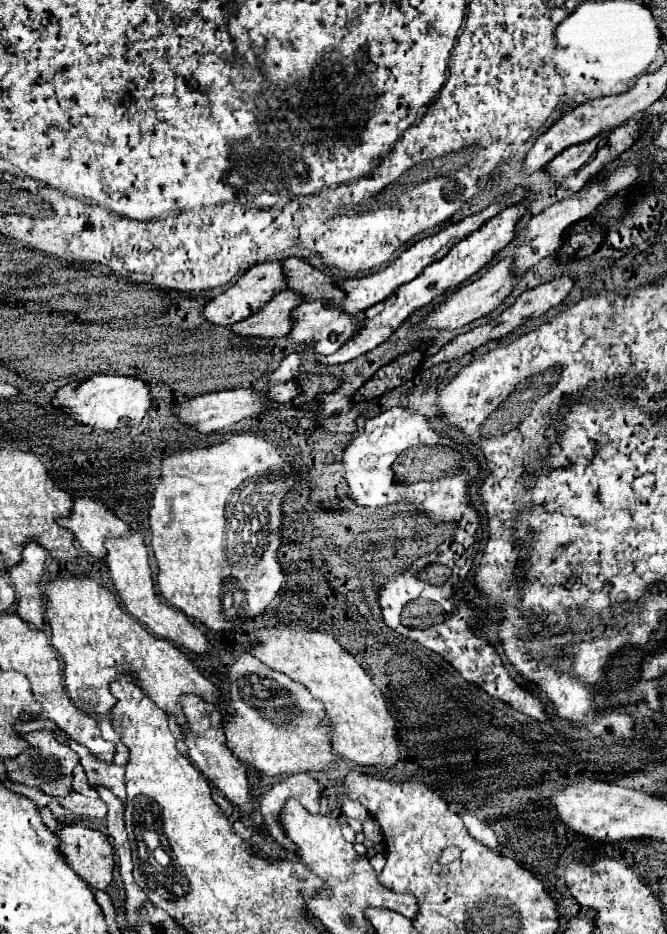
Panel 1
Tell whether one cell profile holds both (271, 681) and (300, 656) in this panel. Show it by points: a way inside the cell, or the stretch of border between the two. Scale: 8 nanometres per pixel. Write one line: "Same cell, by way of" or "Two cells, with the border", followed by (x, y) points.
Two cells, with the border (246, 651), (261, 660), (261, 662), (264, 662), (269, 668), (282, 672), (291, 680), (302, 684), (302, 687), (305, 687), (313, 695), (313, 698)

